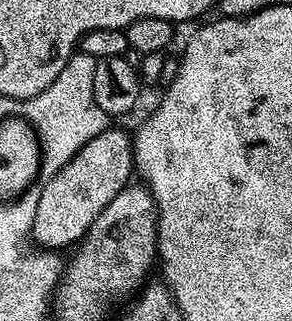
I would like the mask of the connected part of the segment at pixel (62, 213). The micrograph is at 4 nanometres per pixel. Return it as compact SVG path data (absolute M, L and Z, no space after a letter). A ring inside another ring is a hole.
M110 129L99 133L99 137L91 137L63 169L44 180L45 187L39 190L39 205L35 205L32 242L42 249L72 248L80 243L95 217L129 186L134 171L133 140L128 130Z

